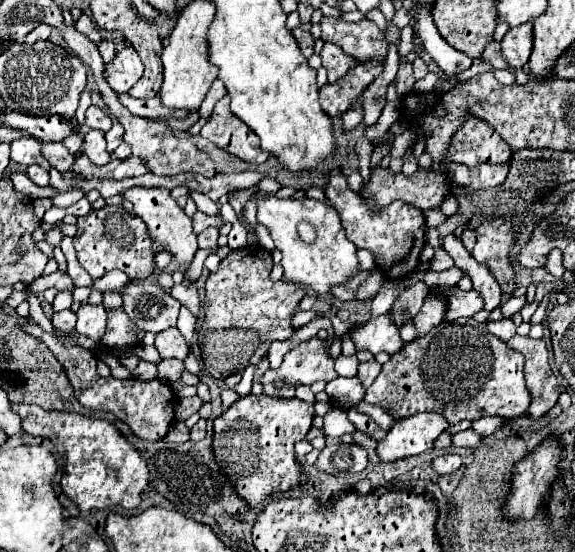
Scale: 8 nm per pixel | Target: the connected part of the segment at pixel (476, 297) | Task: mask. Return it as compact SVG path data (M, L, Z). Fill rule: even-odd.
M436 287L450 299L450 311L446 311L446 321L454 321L460 317L472 317L474 313L484 309L484 299L478 291L462 291L458 287Z

